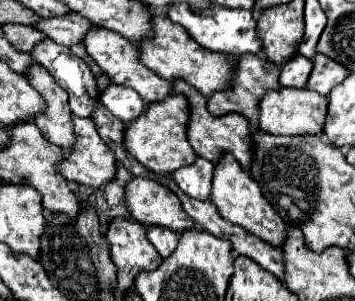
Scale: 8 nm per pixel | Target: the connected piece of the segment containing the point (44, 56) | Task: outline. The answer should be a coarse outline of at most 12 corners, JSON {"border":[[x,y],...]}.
{"border":[[51,39],[39,43],[31,57],[53,73],[55,57],[71,55],[69,47],[57,45]]}

